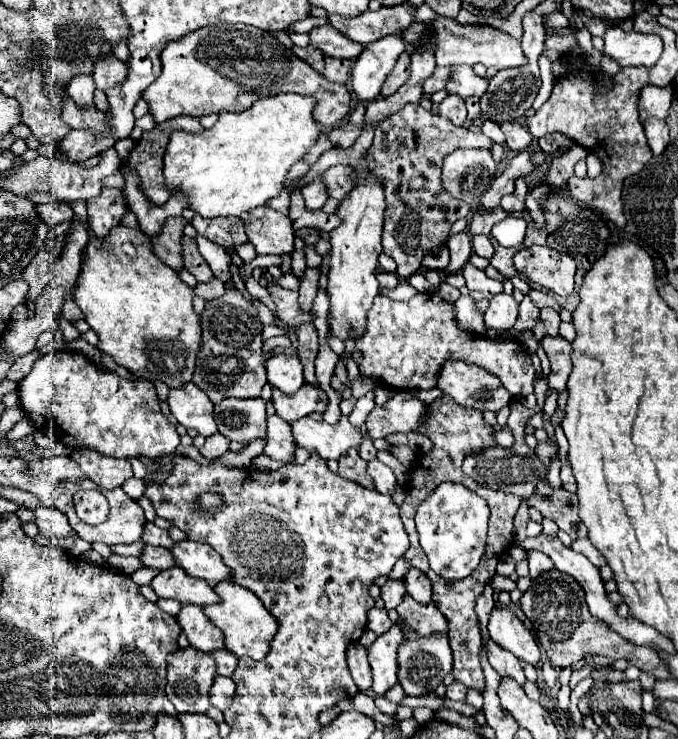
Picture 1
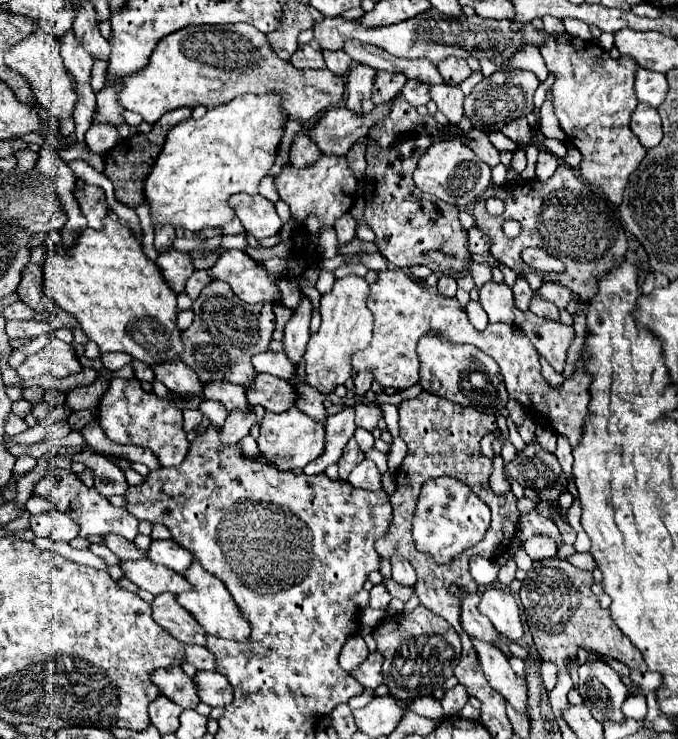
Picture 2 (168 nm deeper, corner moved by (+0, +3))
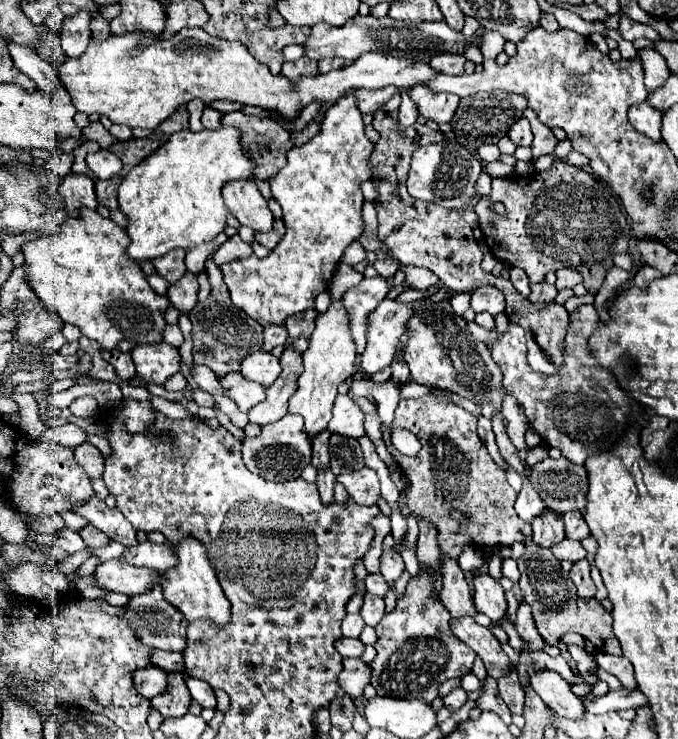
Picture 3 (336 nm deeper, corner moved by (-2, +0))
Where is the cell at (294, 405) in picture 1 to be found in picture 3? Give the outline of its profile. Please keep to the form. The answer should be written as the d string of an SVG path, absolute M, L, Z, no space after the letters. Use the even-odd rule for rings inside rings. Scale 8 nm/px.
M241 372L227 374L225 378L219 378L219 380L225 386L227 396L231 400L235 400L239 410L243 410L243 412L247 412L251 406L255 406L267 398L267 394L265 394L267 386L253 382L253 380L247 380Z

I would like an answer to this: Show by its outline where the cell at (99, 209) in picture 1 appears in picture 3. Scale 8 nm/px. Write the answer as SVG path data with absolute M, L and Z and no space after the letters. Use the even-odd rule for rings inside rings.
M67 174L57 190L63 196L65 208L71 216L79 216L81 208L95 210L99 206L95 196L95 182L85 174Z

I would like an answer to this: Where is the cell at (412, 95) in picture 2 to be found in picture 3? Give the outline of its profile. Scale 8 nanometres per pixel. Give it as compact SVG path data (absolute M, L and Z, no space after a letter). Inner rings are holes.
M399 88L399 94L401 94L401 108L399 108L399 122L403 126L411 126L417 116L419 116L419 110L417 110L417 104L411 100L409 96L409 88Z

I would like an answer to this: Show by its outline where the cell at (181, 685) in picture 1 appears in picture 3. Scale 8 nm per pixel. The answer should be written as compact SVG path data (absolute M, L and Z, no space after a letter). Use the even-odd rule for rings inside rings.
M151 666L149 670L139 670L135 674L135 686L137 686L137 692L141 692L141 696L145 698L163 694L169 686L169 672L157 666Z

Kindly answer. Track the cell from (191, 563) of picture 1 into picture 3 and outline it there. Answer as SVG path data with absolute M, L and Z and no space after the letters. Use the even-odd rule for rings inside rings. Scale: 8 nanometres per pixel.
M141 542L139 546L127 548L123 554L123 560L133 566L149 566L159 572L167 572L169 568L177 566L177 556L169 542L165 544L153 544L153 542Z

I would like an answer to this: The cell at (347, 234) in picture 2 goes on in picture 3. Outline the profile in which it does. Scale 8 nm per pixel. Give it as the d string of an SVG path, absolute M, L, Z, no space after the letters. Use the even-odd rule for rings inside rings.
M355 240L345 252L343 252L343 262L345 264L349 264L349 266L355 266L357 262L361 262L361 260L365 260L365 256L367 256L367 252L365 252L365 248Z

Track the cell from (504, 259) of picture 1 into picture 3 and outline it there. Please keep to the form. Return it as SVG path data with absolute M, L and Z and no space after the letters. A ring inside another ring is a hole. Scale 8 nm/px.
M555 160L553 168L547 172L531 174L527 178L495 178L491 194L483 196L477 202L475 212L481 218L481 230L491 254L513 268L525 270L531 282L543 282L547 272L569 266L583 274L583 284L589 294L597 294L607 270L613 268L613 256L617 252L625 254L629 248L629 226L617 198L603 184L599 184L593 174L575 168L563 160ZM495 200L507 206L507 216L501 218L491 212L491 204Z

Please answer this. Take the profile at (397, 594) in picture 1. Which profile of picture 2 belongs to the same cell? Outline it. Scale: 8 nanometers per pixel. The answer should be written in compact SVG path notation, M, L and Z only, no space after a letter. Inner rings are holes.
M379 583L379 585L375 585L371 591L369 591L369 607L371 609L387 609L387 605L389 605L389 601L391 601L391 595L387 593L387 589Z

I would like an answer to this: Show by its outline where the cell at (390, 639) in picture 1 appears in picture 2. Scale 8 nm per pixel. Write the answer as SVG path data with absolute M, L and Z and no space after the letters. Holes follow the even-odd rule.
M375 651L375 653L369 653L369 657L359 667L355 667L355 671L351 671L349 675L357 679L367 691L373 691L377 685L383 683L381 665L383 665L383 657Z

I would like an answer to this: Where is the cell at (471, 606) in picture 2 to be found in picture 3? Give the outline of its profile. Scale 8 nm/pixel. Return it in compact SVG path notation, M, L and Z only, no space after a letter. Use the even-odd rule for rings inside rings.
M453 560L443 562L443 590L439 598L453 618L465 618L465 616L473 618L477 614L473 606L473 594L465 580L465 574Z

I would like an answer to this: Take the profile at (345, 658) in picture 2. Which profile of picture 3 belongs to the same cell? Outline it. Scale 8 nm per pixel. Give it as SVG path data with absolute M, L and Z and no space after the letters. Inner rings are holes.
M355 638L337 640L337 652L343 658L361 658L363 650L365 650L365 644L361 640L355 640Z

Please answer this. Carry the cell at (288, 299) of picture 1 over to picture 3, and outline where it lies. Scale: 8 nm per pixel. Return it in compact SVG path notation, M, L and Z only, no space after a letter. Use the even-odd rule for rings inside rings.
M267 326L265 328L263 350L271 352L275 346L283 346L285 342L287 342L287 328L285 326Z

